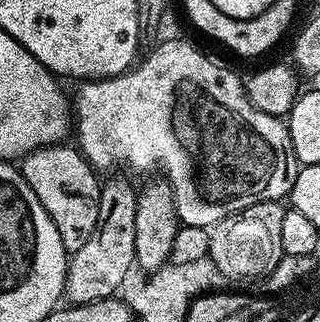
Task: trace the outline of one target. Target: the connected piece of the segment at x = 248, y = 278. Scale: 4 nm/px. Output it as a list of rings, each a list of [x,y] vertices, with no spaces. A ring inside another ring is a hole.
[[[268,199],[229,215],[209,231],[208,257],[225,281],[249,283],[264,279],[272,273],[283,254],[279,229],[283,225],[286,208],[280,202]]]

